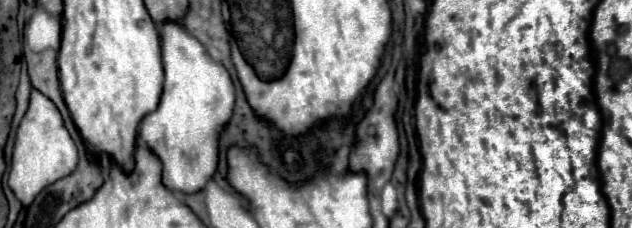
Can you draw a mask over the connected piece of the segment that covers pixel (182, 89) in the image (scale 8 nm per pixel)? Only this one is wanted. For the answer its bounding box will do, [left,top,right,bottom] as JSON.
[140,22,234,194]

